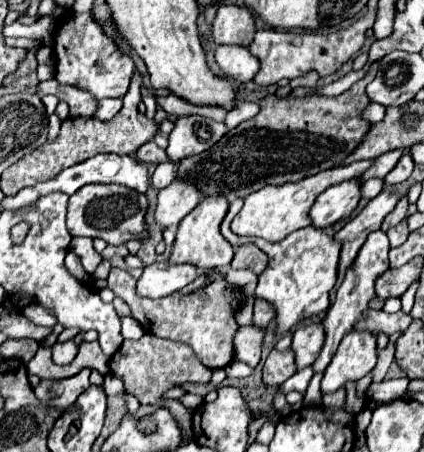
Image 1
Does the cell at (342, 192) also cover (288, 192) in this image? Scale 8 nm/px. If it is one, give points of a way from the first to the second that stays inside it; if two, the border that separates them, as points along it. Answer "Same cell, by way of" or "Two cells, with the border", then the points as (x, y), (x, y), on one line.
Two cells, with the border (312, 224), (311, 209), (314, 207), (317, 197), (327, 187), (342, 183), (356, 176), (362, 176)

